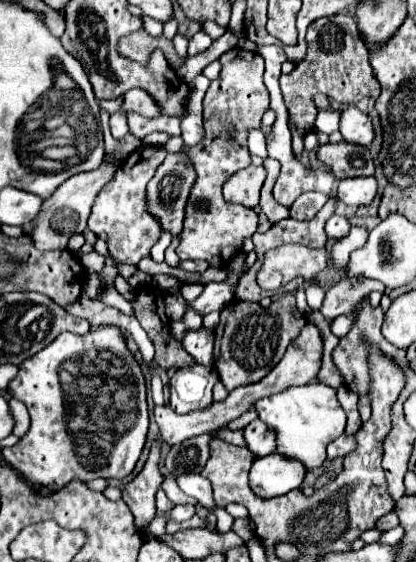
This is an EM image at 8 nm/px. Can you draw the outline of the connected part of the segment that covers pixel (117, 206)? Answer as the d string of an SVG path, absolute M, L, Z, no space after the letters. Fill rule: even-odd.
M142 145L124 159L114 179L98 193L94 201L88 219L88 229L96 233L96 237L104 239L110 255L122 263L138 263L142 257L150 255L150 249L162 235L162 225L148 211L146 185L154 177L154 171L158 169L164 157L166 149L162 145Z

